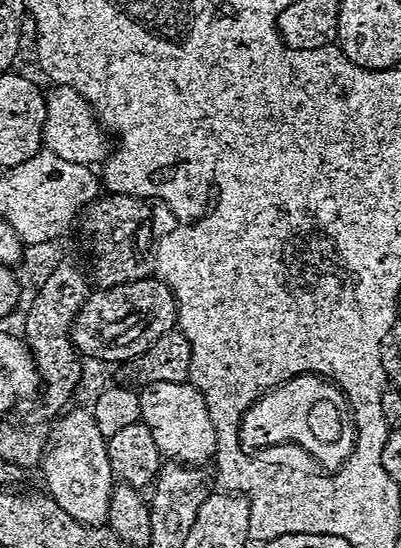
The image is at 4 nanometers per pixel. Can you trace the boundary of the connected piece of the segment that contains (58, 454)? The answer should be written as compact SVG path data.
M87 408L73 409L59 418L56 443L45 452L40 469L44 471L47 494L60 505L64 514L94 527L109 518L116 476L107 453L107 438L101 433L93 412Z

